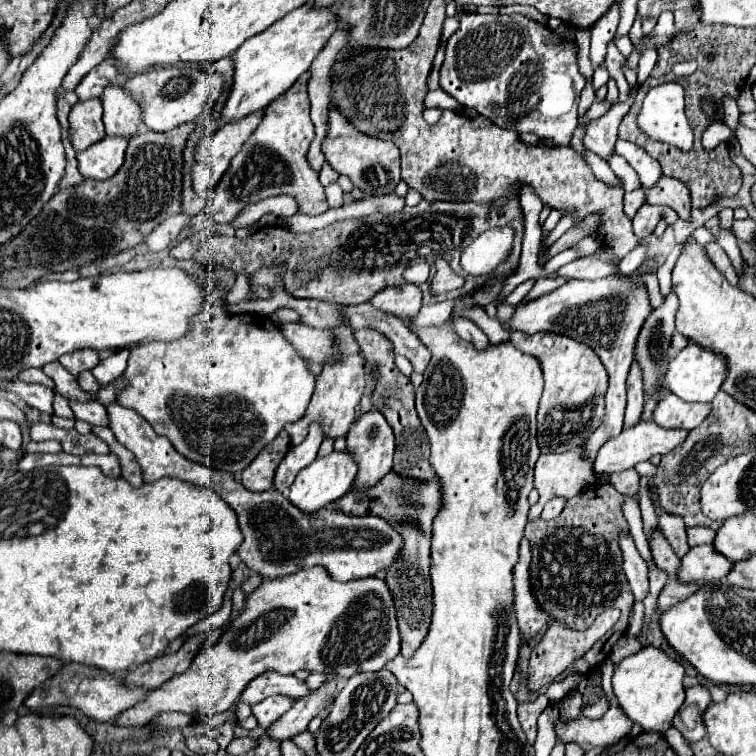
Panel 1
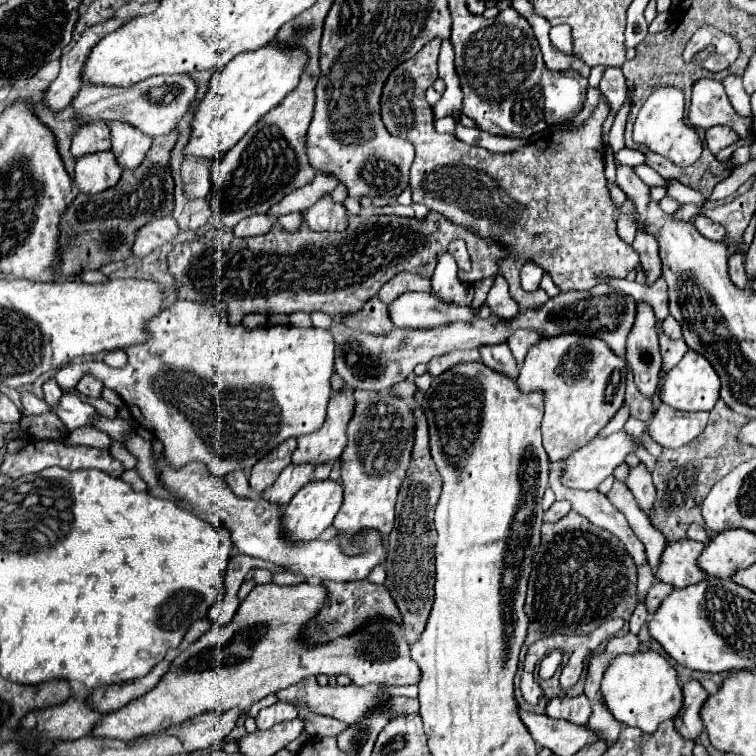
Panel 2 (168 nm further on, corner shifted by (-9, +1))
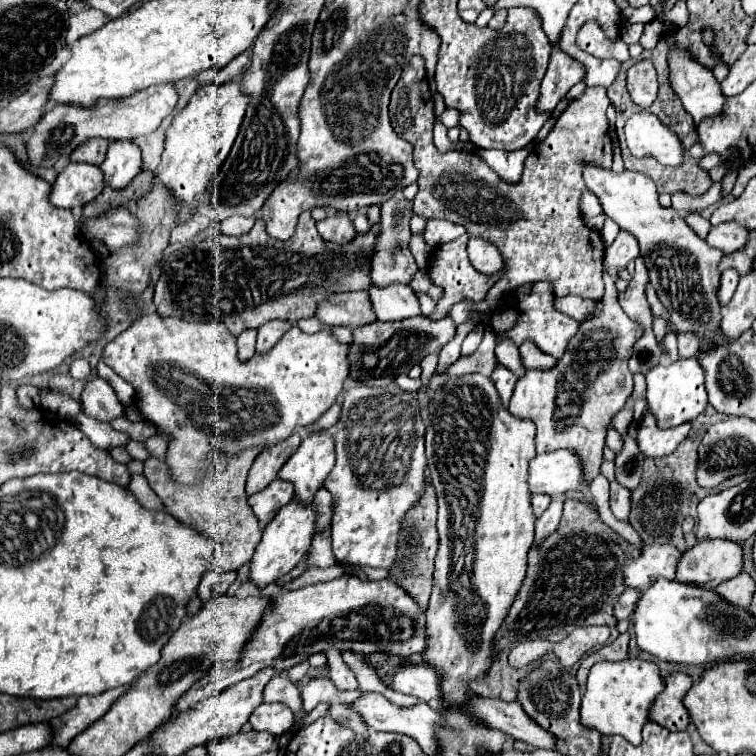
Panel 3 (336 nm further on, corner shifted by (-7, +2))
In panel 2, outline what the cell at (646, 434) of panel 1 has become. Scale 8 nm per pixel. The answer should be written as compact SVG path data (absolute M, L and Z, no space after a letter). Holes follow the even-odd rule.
M620 430L608 438L594 438L592 442L588 442L586 446L582 446L580 450L572 452L568 458L566 458L566 466L564 466L564 476L562 476L562 482L564 486L570 486L570 488L580 488L580 490L594 490L598 488L598 484L612 476L614 470L626 462L626 458L630 454L636 454L636 448L642 446L642 440L640 438L634 438L630 436L628 432Z

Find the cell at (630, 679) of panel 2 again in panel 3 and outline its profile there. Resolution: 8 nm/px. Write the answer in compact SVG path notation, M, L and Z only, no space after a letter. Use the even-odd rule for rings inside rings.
M624 659L624 661L616 661L616 663L602 661L590 669L586 691L582 695L582 705L580 705L580 721L586 729L596 729L604 737L620 735L626 741L630 741L632 745L640 745L642 743L640 731L642 731L642 725L648 721L650 701L660 691L662 691L662 677L660 677L660 671L654 663L642 661L642 659Z

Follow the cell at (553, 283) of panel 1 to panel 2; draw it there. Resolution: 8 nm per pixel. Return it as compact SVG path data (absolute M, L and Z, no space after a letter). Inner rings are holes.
M660 276L654 286L640 285L636 281L629 281L627 279L606 280L606 283L613 288L619 289L624 294L632 296L636 301L647 302L654 310L656 318L662 322L668 316L668 286L664 276Z

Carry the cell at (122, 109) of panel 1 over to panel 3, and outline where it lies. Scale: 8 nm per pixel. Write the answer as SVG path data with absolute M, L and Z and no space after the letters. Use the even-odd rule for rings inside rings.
M112 141L104 163L104 183L112 189L124 189L138 173L142 165L142 151L132 141Z

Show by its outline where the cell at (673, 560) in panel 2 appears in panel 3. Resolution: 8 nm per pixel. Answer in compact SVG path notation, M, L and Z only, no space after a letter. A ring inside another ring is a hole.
M644 545L640 557L626 559L622 567L626 587L644 589L654 581L654 577L674 579L676 563L680 561L678 549L674 545Z

